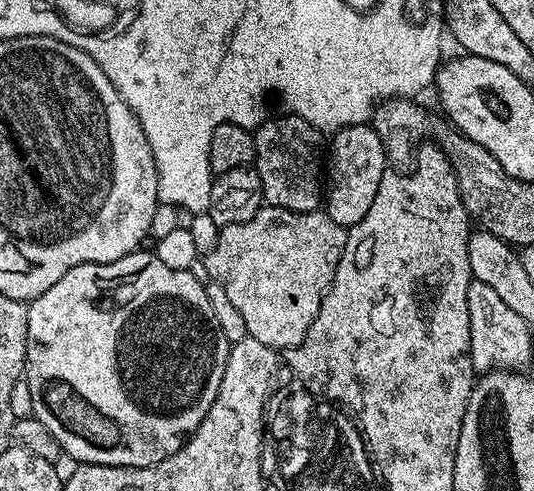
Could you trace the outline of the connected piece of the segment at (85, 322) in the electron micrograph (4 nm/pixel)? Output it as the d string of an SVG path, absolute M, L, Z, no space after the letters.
M138 249L119 257L119 261L110 263L84 263L59 277L47 293L28 304L27 313L27 353L25 354L25 373L23 378L31 389L32 418L38 419L51 431L64 454L75 457L78 464L98 463L116 467L150 467L167 457L171 457L181 448L186 439L196 431L198 425L207 417L207 409L219 393L223 381L223 369L227 354L213 310L205 292L205 283L193 276L192 270L180 271L163 265L163 262L152 251Z

